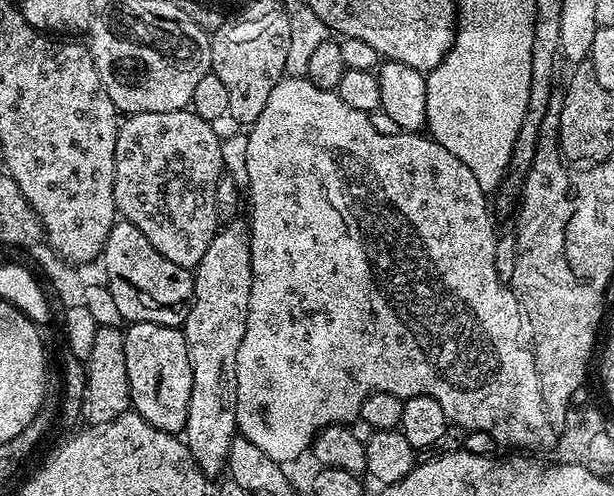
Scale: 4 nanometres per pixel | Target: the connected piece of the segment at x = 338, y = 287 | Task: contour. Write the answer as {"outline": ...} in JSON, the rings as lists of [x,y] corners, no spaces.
{"outline":[[[286,75],[286,76],[284,76],[284,77],[282,77],[282,79],[281,79],[281,82],[279,82],[279,84],[278,84],[278,85],[277,85],[277,86],[276,86],[276,87],[275,87],[275,91],[271,91],[271,95],[270,95],[270,96],[269,96],[269,97],[268,97],[268,99],[267,99],[267,107],[263,107],[263,111],[262,111],[262,113],[260,113],[260,115],[259,115],[259,119],[255,119],[255,123],[254,123],[254,124],[253,124],[253,126],[251,126],[251,128],[250,128],[250,129],[249,129],[249,130],[248,130],[248,133],[247,133],[247,136],[248,136],[248,138],[249,138],[249,142],[248,142],[248,143],[247,143],[247,175],[248,175],[248,176],[249,176],[249,183],[248,183],[248,186],[247,186],[247,192],[249,192],[249,205],[250,205],[250,207],[251,207],[251,208],[253,208],[253,210],[251,210],[251,211],[250,211],[250,213],[249,213],[249,217],[248,217],[248,216],[247,216],[247,224],[248,224],[248,227],[249,227],[249,238],[250,238],[250,239],[251,239],[251,275],[252,275],[252,276],[253,276],[253,278],[252,278],[252,279],[251,279],[251,299],[250,299],[250,300],[249,300],[249,306],[248,306],[248,307],[247,307],[247,327],[246,327],[246,328],[245,328],[245,330],[244,330],[244,331],[243,331],[243,343],[239,343],[239,355],[238,355],[238,356],[237,356],[237,366],[236,366],[236,367],[235,367],[235,379],[236,379],[236,380],[237,380],[237,431],[238,431],[238,434],[240,434],[240,436],[243,436],[243,437],[246,437],[246,438],[247,438],[247,439],[251,439],[251,443],[255,443],[255,447],[259,447],[259,451],[264,451],[264,453],[266,453],[266,455],[271,455],[271,459],[275,459],[275,460],[276,460],[276,461],[279,461],[279,462],[282,462],[282,463],[288,463],[288,461],[293,461],[293,460],[295,460],[295,459],[296,459],[296,457],[297,457],[297,456],[299,456],[299,455],[300,455],[300,453],[301,453],[301,452],[303,452],[303,451],[304,451],[304,449],[305,449],[305,452],[306,452],[306,450],[308,450],[308,449],[309,449],[309,448],[310,448],[310,446],[312,446],[312,444],[313,444],[313,442],[314,442],[314,441],[315,441],[315,440],[316,440],[316,438],[317,438],[317,436],[318,436],[318,434],[319,434],[319,433],[321,433],[321,431],[322,431],[322,430],[325,430],[325,429],[326,429],[326,428],[328,428],[328,427],[329,427],[329,426],[344,426],[344,425],[345,425],[345,424],[346,424],[346,423],[349,423],[349,422],[352,422],[352,421],[353,421],[353,420],[354,420],[354,418],[356,418],[356,417],[357,417],[357,416],[358,416],[358,414],[360,414],[360,411],[361,411],[361,408],[362,408],[362,407],[363,407],[363,399],[367,399],[367,398],[368,398],[368,397],[369,397],[369,396],[370,396],[370,395],[371,395],[371,394],[372,394],[372,393],[378,393],[378,392],[379,392],[379,391],[387,391],[387,392],[388,392],[388,393],[390,393],[390,394],[391,394],[391,395],[399,395],[399,396],[400,396],[400,397],[401,397],[401,398],[402,398],[402,399],[404,399],[404,398],[406,398],[406,397],[414,397],[414,396],[415,396],[415,395],[431,395],[431,399],[435,399],[435,400],[437,400],[437,402],[438,402],[438,403],[439,403],[439,407],[443,407],[443,411],[444,411],[444,412],[445,412],[445,414],[446,414],[446,415],[447,415],[447,419],[448,419],[448,420],[449,420],[449,421],[450,421],[450,423],[452,423],[452,424],[455,424],[455,425],[461,425],[461,426],[462,426],[462,428],[464,428],[464,429],[465,429],[465,430],[466,430],[466,431],[468,431],[468,430],[470,430],[470,429],[478,429],[478,430],[479,430],[479,431],[487,431],[487,432],[488,432],[488,433],[489,433],[489,434],[490,434],[490,435],[492,435],[492,436],[493,436],[493,437],[494,437],[494,438],[495,438],[495,439],[496,439],[496,440],[497,440],[497,444],[498,444],[498,446],[501,446],[501,447],[505,447],[505,445],[510,445],[510,447],[511,447],[511,448],[513,448],[513,449],[510,449],[510,450],[513,450],[513,451],[528,451],[528,452],[529,452],[529,453],[530,453],[530,454],[533,454],[533,455],[541,455],[541,454],[537,454],[537,453],[541,453],[541,452],[543,452],[543,451],[544,451],[544,449],[549,449],[549,451],[553,451],[553,450],[556,450],[556,448],[557,448],[557,434],[558,434],[558,430],[557,430],[557,429],[556,429],[556,428],[555,428],[555,426],[554,426],[554,423],[553,423],[553,420],[552,420],[552,419],[551,419],[551,418],[549,418],[549,416],[548,416],[548,415],[547,415],[547,407],[546,407],[546,406],[545,406],[545,401],[544,401],[544,399],[543,399],[543,391],[542,391],[542,390],[541,390],[541,384],[540,384],[540,383],[539,383],[539,371],[538,371],[538,370],[537,370],[537,368],[536,368],[536,367],[535,367],[535,359],[534,359],[534,358],[533,358],[533,351],[532,351],[532,348],[530,348],[530,346],[529,346],[529,345],[528,345],[528,344],[526,344],[526,342],[525,342],[525,345],[524,345],[524,343],[523,343],[523,342],[521,342],[521,325],[522,325],[522,326],[523,326],[523,314],[522,314],[522,312],[521,312],[521,305],[520,305],[520,304],[519,304],[519,303],[518,303],[518,301],[517,301],[517,297],[516,297],[516,295],[515,295],[515,294],[514,294],[514,293],[513,293],[513,290],[512,290],[512,288],[510,288],[510,286],[509,286],[509,285],[508,285],[508,284],[505,284],[505,283],[503,283],[503,282],[501,282],[501,281],[500,281],[500,279],[499,279],[499,275],[498,275],[498,274],[497,274],[497,273],[496,273],[496,271],[495,271],[495,255],[496,255],[496,241],[497,241],[497,239],[498,239],[498,234],[497,234],[497,233],[496,233],[496,232],[495,232],[495,229],[494,229],[494,231],[493,231],[493,221],[492,221],[492,219],[491,219],[491,218],[489,218],[489,207],[490,207],[490,211],[491,211],[491,205],[490,205],[490,202],[489,202],[489,205],[488,205],[488,203],[487,203],[487,202],[485,202],[485,201],[488,201],[488,200],[487,200],[487,194],[486,194],[486,193],[484,193],[484,192],[483,192],[483,190],[482,190],[482,189],[481,189],[481,188],[480,188],[480,187],[479,187],[479,183],[475,183],[475,175],[471,175],[471,171],[470,171],[470,170],[469,170],[469,169],[468,169],[468,167],[466,167],[466,165],[464,165],[464,164],[463,164],[463,163],[459,163],[459,159],[455,159],[455,155],[451,155],[451,151],[447,151],[447,147],[443,147],[443,146],[442,146],[442,145],[441,145],[441,144],[440,144],[440,143],[439,143],[439,142],[437,142],[437,141],[434,141],[434,140],[433,140],[433,138],[432,138],[432,137],[430,137],[430,136],[428,136],[428,135],[422,135],[422,134],[421,134],[421,133],[403,133],[403,132],[400,132],[400,131],[398,131],[398,132],[395,132],[395,133],[392,133],[392,134],[391,134],[391,135],[379,135],[379,131],[375,131],[375,127],[371,127],[371,119],[370,119],[370,118],[369,118],[369,114],[367,114],[367,113],[364,113],[364,112],[363,112],[363,111],[355,111],[355,107],[347,107],[347,103],[343,103],[343,99],[339,99],[339,98],[338,98],[338,97],[337,97],[337,94],[336,94],[336,92],[334,92],[334,90],[331,90],[331,89],[324,89],[324,88],[323,88],[323,87],[315,87],[315,83],[311,83],[311,82],[310,82],[310,81],[309,81],[309,79],[308,79],[308,77],[306,77],[306,76],[304,76],[304,77],[291,77],[291,76],[288,76],[288,75]]]}

